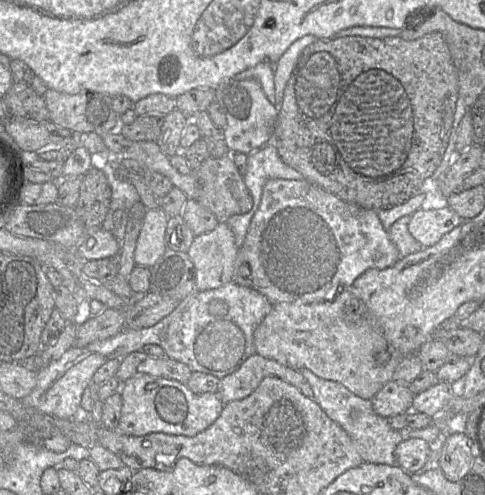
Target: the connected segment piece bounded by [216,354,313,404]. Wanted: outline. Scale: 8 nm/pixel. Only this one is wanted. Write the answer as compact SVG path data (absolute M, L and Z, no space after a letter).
M257 354L247 358L234 373L220 379L216 394L223 404L241 400L265 378L278 378L297 388L305 397L313 397L311 387L297 370Z

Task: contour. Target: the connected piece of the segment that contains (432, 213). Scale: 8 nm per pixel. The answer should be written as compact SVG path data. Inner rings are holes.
M448 206L429 210L420 208L411 215L408 230L426 248L438 243L462 222L462 218Z

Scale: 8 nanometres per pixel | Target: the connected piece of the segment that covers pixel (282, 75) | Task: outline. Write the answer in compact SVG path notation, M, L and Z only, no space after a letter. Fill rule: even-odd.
M307 35L294 41L274 64L273 73L276 101L274 105L277 106L277 112L283 101L286 84L295 68L299 56L307 46L317 39L318 38L313 35Z

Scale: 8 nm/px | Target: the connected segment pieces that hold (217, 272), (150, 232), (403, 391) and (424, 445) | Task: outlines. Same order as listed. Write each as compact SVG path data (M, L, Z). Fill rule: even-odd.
M226 223L195 236L187 254L194 270L194 292L217 289L229 282L237 249L234 233Z
M160 207L146 210L134 251L136 265L150 268L165 253L167 219Z
M390 380L371 399L374 411L383 418L390 418L410 409L413 393L408 384Z
M420 438L401 439L393 450L393 457L395 465L412 475L432 458L432 445Z

